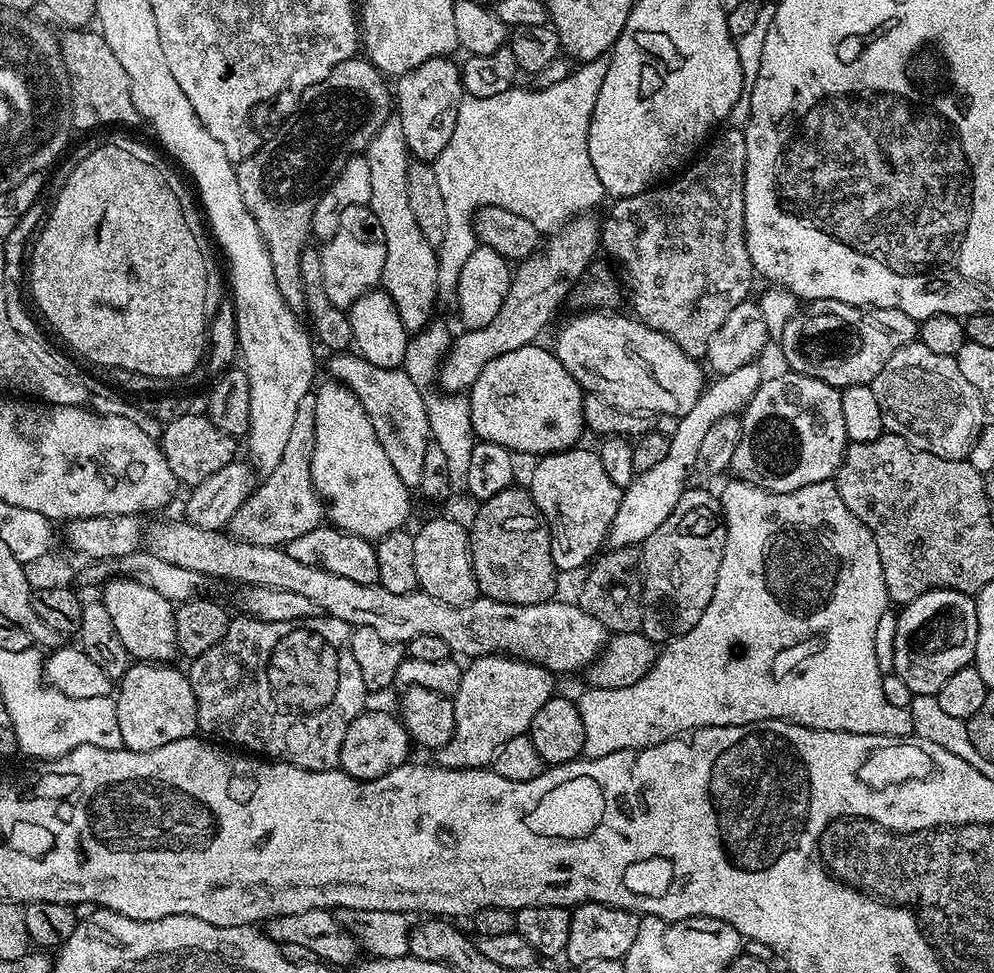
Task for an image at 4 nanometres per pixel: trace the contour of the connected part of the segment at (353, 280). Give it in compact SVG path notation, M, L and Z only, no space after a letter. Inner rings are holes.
M369 205L346 206L346 210L342 210L338 228L323 245L320 257L326 295L333 309L351 308L362 294L373 291L381 283L386 266L386 234L382 234L382 226L378 226L378 218Z

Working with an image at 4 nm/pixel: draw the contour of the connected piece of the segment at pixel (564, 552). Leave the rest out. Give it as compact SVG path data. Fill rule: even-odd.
M584 447L539 457L532 468L532 500L548 529L554 566L560 574L583 569L601 551L600 543L603 545L608 539L622 493L606 475L599 451Z

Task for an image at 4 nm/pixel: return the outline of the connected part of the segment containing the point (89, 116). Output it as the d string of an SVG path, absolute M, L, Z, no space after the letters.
M68 30L63 33L65 36L58 40L58 56L62 61L62 67L66 73L68 87L73 93L76 92L80 97L75 97L71 105L72 127L80 128L100 128L103 124L132 124L137 123L138 115L136 107L130 94L130 78L126 78L126 70L122 70L122 62L114 58L114 50L106 46L104 37L96 30Z

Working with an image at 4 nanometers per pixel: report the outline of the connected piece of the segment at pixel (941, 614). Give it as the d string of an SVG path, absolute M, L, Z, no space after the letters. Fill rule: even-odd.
M935 588L903 605L894 630L894 674L910 686L913 696L935 696L957 670L976 659L978 610L969 593Z

